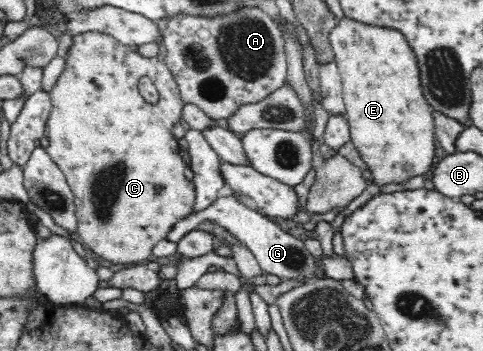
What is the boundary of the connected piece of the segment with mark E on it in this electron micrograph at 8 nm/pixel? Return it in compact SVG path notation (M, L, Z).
M342 17L339 18L337 26L331 30L329 38L342 82L342 101L344 102L344 113L350 126L350 140L357 150L359 160L367 166L364 174L371 180L363 194L359 198L355 198L331 222L335 231L340 232L345 220L357 212L361 206L365 206L371 198L383 194L383 188L403 186L403 184L409 184L413 178L431 173L435 166L437 146L435 146L434 109L424 97L415 55L409 45L405 44L403 36L394 30L371 28Z

